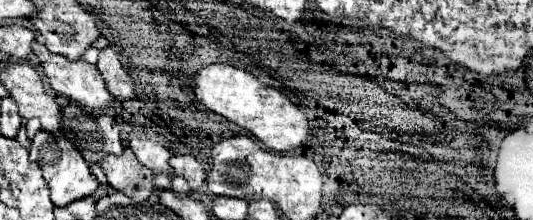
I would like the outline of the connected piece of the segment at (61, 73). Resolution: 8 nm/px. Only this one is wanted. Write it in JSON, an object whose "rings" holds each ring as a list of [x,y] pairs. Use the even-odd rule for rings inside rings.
{"rings":[[[33,42],[33,52],[39,56],[41,60],[41,66],[45,70],[45,76],[51,84],[51,88],[57,92],[57,94],[63,94],[67,96],[69,100],[77,102],[77,104],[83,104],[85,108],[93,110],[93,112],[103,112],[105,108],[109,108],[115,98],[113,94],[107,90],[105,82],[103,82],[103,74],[99,74],[99,68],[95,64],[87,64],[87,62],[71,62],[67,58],[63,58],[61,54],[53,54],[49,52],[43,44],[39,42]]]}

